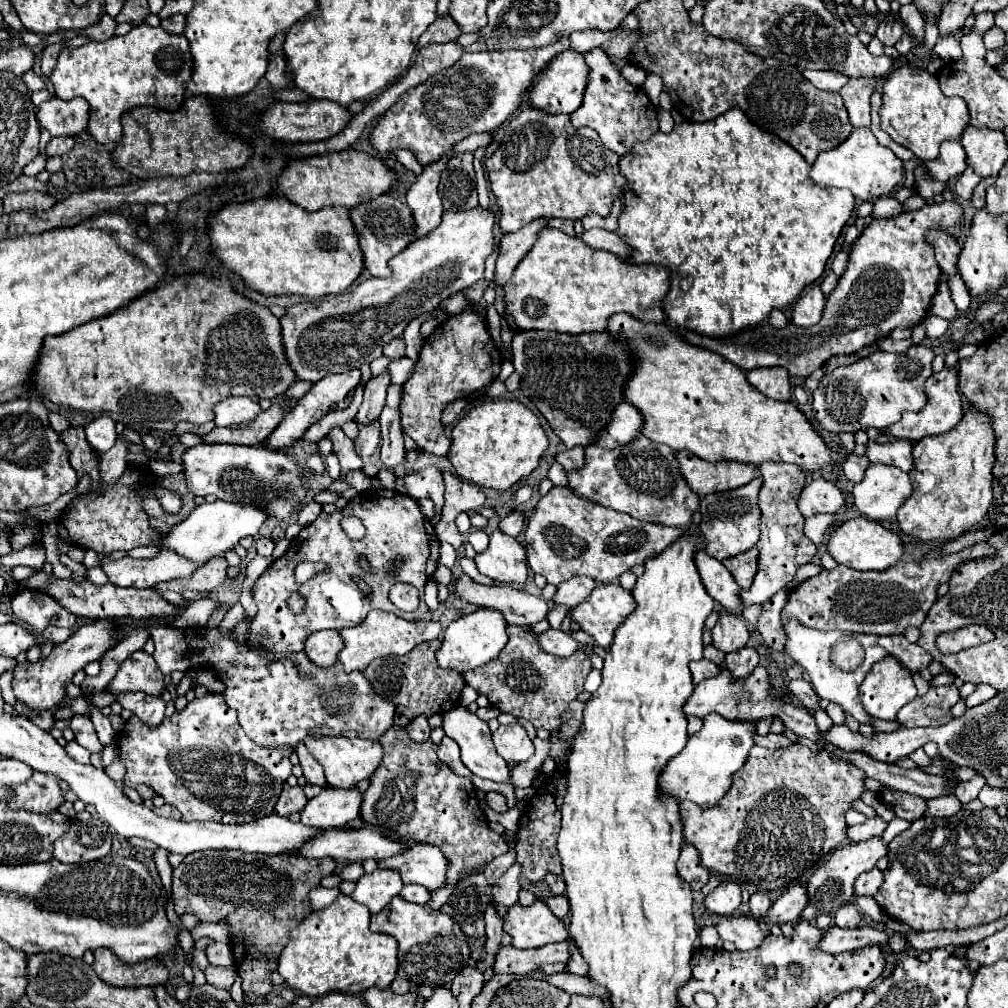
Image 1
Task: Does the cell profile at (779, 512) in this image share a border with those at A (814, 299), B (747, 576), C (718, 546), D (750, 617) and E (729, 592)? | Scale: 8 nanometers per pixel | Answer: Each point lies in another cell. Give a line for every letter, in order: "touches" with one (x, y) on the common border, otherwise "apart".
A: apart
B: touches (756, 570)
C: touches (759, 509)
D: touches (754, 604)
E: touches (741, 599)

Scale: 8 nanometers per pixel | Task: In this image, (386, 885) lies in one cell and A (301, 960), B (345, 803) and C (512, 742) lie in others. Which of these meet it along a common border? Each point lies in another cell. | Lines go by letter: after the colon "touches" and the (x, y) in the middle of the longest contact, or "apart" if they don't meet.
A: touches (360, 903)
B: apart
C: apart

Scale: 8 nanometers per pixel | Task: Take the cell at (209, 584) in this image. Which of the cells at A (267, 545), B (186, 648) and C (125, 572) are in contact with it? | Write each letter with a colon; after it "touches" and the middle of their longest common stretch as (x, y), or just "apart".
A: apart
B: apart
C: touches (177, 577)

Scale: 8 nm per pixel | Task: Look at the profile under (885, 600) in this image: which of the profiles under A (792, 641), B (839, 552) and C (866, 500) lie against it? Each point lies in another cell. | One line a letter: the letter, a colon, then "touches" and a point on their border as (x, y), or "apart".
A: touches (809, 627)
B: touches (868, 570)
C: apart

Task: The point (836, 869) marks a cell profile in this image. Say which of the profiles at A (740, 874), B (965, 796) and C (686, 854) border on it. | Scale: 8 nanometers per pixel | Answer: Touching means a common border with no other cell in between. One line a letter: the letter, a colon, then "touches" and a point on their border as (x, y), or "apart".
A: touches (832, 852)
B: apart
C: apart

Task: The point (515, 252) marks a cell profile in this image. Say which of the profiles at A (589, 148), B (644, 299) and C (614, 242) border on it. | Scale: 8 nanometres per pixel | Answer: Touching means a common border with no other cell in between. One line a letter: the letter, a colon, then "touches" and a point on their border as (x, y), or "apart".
A: touches (524, 224)
B: touches (524, 254)
C: apart

